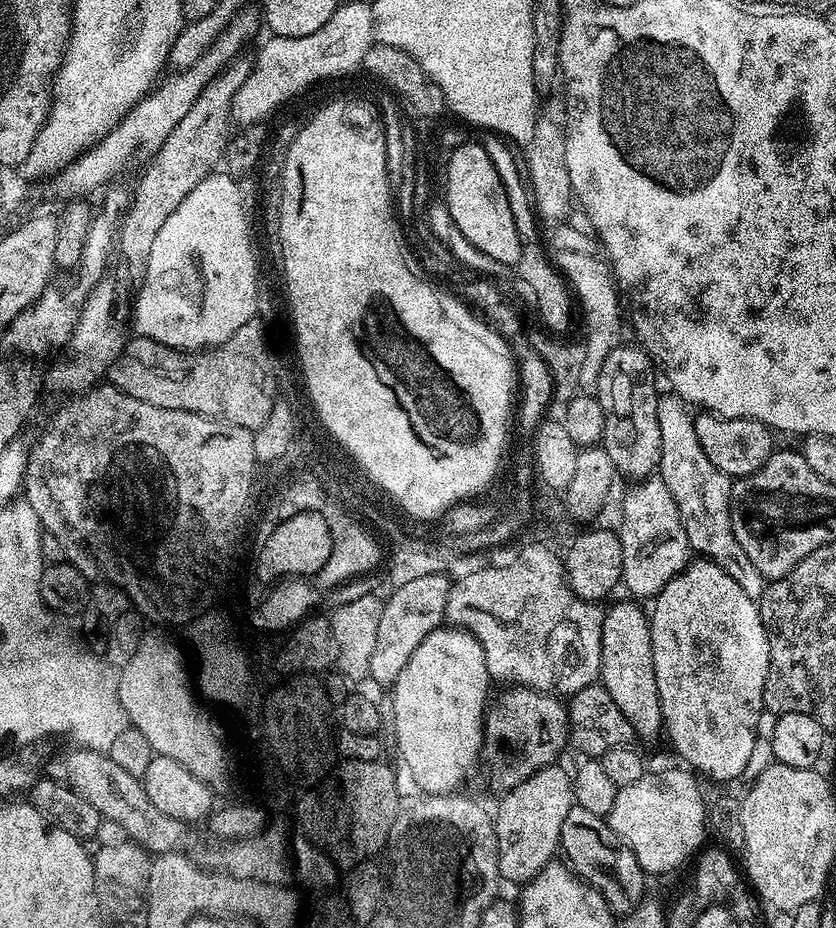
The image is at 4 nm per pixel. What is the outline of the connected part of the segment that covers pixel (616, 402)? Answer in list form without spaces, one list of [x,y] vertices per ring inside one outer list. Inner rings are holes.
[[[621,343],[608,355],[606,362],[602,362],[594,395],[606,418],[602,441],[604,452],[610,454],[621,477],[629,476],[632,482],[639,482],[651,477],[660,466],[660,396],[656,392],[656,376],[652,373],[652,357],[643,347],[633,344]]]

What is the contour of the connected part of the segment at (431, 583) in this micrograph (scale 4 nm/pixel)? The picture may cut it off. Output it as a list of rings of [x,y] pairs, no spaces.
[[[443,572],[428,574],[426,578],[417,578],[406,586],[395,589],[389,600],[383,601],[378,622],[378,638],[372,655],[371,679],[380,684],[395,685],[403,670],[415,654],[416,647],[425,636],[441,627],[448,606],[450,580]]]

